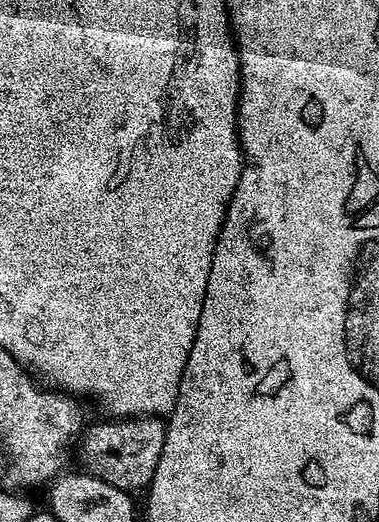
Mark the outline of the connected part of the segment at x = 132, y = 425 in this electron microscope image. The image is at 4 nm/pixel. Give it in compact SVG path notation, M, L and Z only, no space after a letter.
M156 415L116 417L110 423L94 423L80 436L78 463L83 472L95 475L127 493L149 488L164 449L165 422Z

